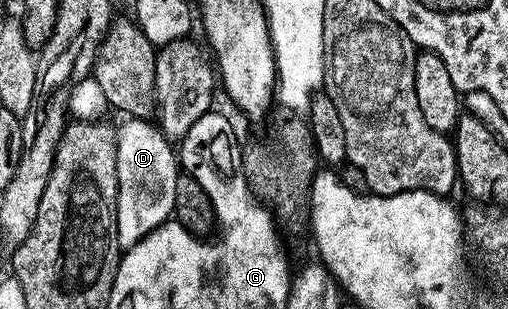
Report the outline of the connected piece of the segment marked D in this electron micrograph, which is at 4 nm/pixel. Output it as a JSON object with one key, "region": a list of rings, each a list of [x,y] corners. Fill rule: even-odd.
{"region":[[[132,118],[123,122],[116,129],[117,236],[120,249],[126,250],[174,215],[181,168],[172,143],[154,123]]]}

